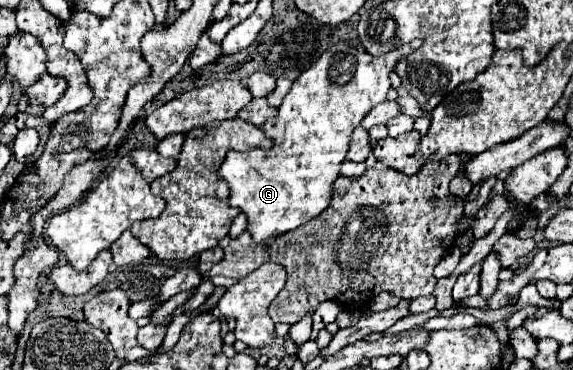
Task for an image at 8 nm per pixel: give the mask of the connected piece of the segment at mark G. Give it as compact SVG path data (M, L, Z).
M347 42L333 44L331 50L325 50L307 70L299 74L289 94L283 98L277 116L269 118L261 126L261 130L265 130L265 136L273 140L273 146L269 150L251 148L243 152L237 150L227 152L227 158L219 168L219 176L229 182L231 188L229 204L241 208L241 212L247 214L249 218L247 232L251 232L255 242L295 230L307 224L309 220L313 220L315 216L319 216L329 206L331 186L339 176L341 162L345 160L349 148L349 136L361 124L363 116L373 106L385 100L387 90L391 88L390 72L384 55L375 58L365 50L355 48Z

